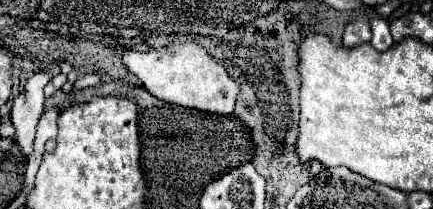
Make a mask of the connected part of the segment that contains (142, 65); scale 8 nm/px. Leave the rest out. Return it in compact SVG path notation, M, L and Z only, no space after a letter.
M195 42L171 44L167 48L149 50L149 52L123 50L121 56L129 72L133 72L141 80L145 90L163 102L177 104L183 108L205 110L213 114L231 114L235 108L239 84L227 74L227 70L219 62L215 62L205 52L203 46Z

